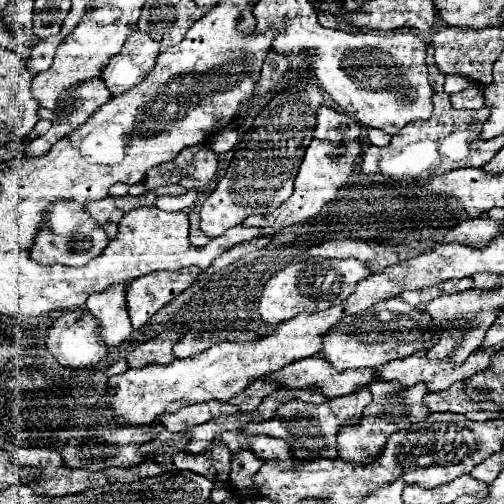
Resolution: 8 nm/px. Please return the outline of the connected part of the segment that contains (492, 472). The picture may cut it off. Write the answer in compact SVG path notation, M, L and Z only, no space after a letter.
M487 459L487 461L483 461L483 463L479 463L479 465L471 471L471 475L473 475L475 479L485 481L485 483L491 483L491 481L497 477L497 473L499 473L497 463L491 463L489 459Z

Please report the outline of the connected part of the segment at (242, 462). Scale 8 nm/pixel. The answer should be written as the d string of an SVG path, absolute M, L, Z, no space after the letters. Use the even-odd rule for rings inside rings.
M249 449L245 451L239 451L233 455L231 459L231 473L229 473L229 479L231 479L231 485L237 489L235 495L239 499L243 497L259 497L259 491L253 489L253 475L257 474L257 471L262 467L265 461L255 457L253 453L249 453Z

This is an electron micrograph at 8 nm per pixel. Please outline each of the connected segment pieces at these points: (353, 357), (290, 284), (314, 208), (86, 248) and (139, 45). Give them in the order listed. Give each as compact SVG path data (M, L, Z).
M401 297L379 301L365 313L347 315L323 339L325 347L321 355L341 371L361 367L381 367L393 359L405 359L415 351L429 349L439 341L439 337L433 335L429 313L425 309L407 305Z
M311 259L287 265L283 271L275 273L261 295L259 301L259 313L265 323L277 325L287 319L293 319L299 313L315 313L327 309L327 301L341 297L347 299L357 283L365 277L369 277L373 271L369 271L361 261L357 259Z
M313 139L305 151L301 169L295 177L295 193L293 193L293 207L295 215L299 215L299 221L305 221L313 215L317 215L323 205L335 199L337 191L347 183L349 175L353 173L353 163L355 157L361 155L361 141L345 141L343 143L333 143L333 141L319 141Z
M57 201L57 205L49 207L49 213L45 213L45 217L45 225L41 225L41 233L37 235L35 245L31 247L31 257L37 263L81 267L93 257L97 257L109 243L107 233L87 213L85 205L77 205L75 201Z
M133 31L129 41L125 41L121 53L111 57L109 65L103 69L101 79L111 95L121 95L135 85L139 85L155 65L159 55L159 45L147 33Z

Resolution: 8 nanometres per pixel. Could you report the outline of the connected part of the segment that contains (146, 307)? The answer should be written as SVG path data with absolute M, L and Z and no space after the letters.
M183 269L183 271L161 271L137 277L127 285L127 309L133 321L133 329L143 327L153 313L167 305L175 295L185 291L201 273L201 269Z

